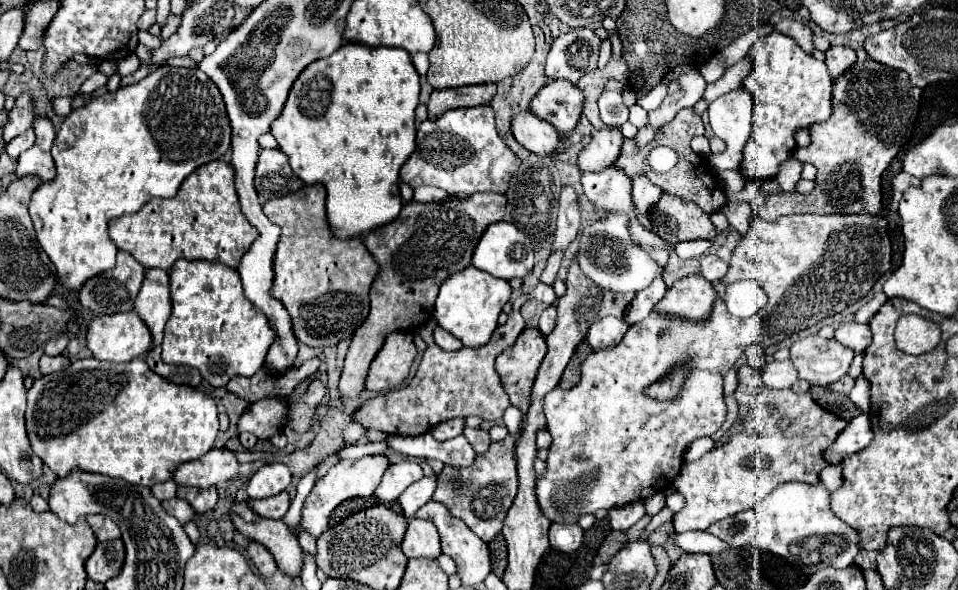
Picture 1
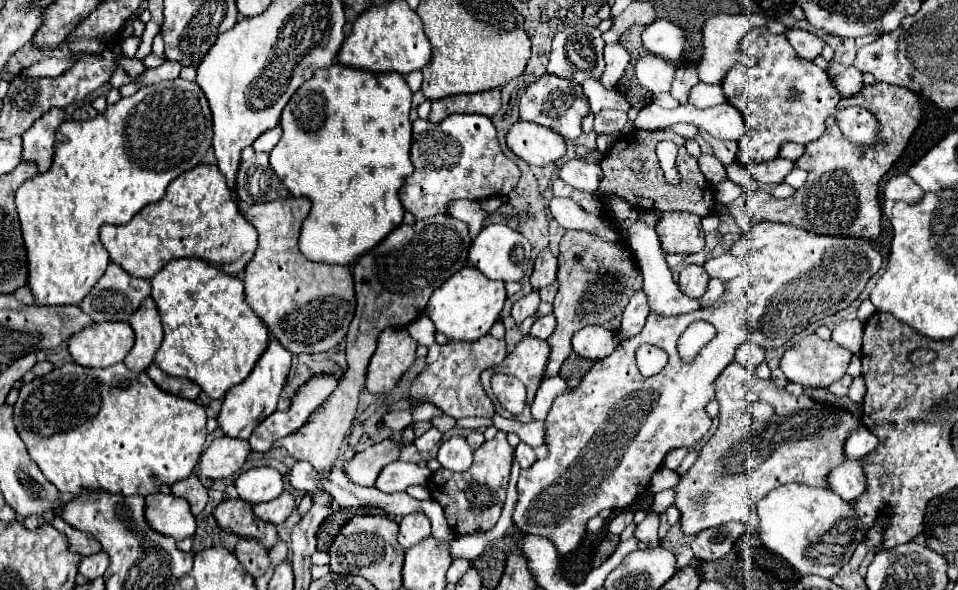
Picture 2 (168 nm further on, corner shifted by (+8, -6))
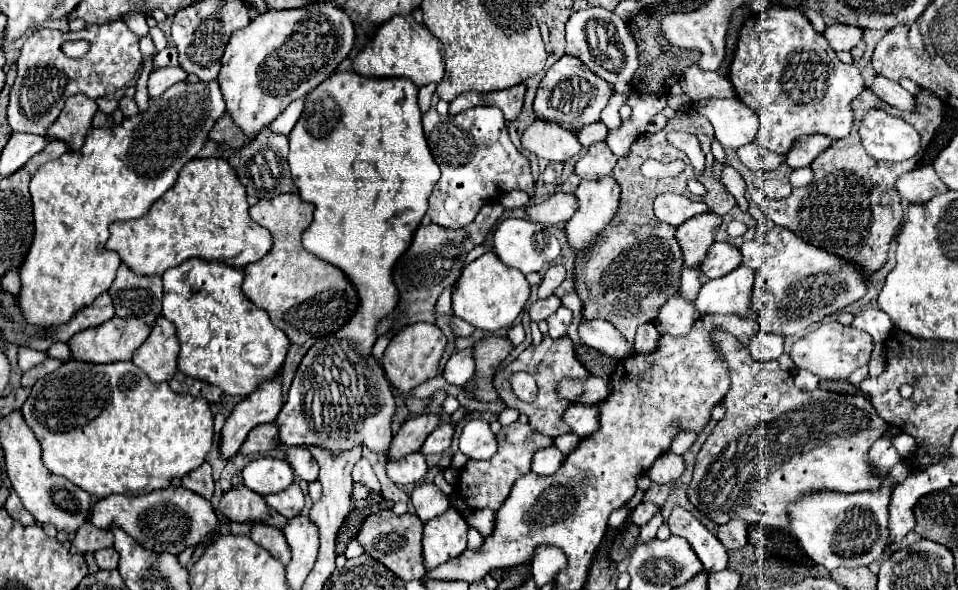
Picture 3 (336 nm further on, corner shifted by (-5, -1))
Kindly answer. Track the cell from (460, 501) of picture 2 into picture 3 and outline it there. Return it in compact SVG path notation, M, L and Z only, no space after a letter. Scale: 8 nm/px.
M520 422L502 426L500 432L496 434L496 440L498 440L498 450L490 460L468 460L466 466L460 470L456 492L460 498L464 498L464 502L468 502L470 510L484 510L484 508L490 508L494 512L500 510L514 482L530 472L532 454L540 448L552 446L552 440L548 436L536 434L528 424Z

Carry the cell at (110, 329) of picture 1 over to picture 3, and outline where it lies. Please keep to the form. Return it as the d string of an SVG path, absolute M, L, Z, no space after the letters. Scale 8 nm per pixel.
M112 318L100 326L88 328L78 332L76 336L70 338L70 350L76 360L82 362L96 362L96 364L106 364L106 362L118 362L118 360L132 360L134 350L148 338L150 326L140 322L140 318Z

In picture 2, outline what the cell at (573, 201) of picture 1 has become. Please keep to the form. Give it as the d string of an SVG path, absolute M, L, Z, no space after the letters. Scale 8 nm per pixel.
M545 249L535 259L535 267L529 281L531 281L533 291L541 291L543 287L551 285L555 279L557 279L557 257L553 257L549 249Z

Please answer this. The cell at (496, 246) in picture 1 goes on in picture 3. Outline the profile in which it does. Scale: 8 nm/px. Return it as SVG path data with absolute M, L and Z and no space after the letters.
M506 218L494 232L494 254L500 258L500 262L504 262L504 266L518 268L522 274L530 274L548 268L560 254L560 244L542 224L524 218Z

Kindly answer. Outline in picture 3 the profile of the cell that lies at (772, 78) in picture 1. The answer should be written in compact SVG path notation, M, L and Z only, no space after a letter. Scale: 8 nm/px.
M768 8L752 16L752 20L750 18L746 20L746 24L740 30L734 62L730 66L730 82L736 88L736 96L746 106L756 110L760 116L760 130L754 142L776 154L786 154L792 142L800 136L808 134L824 134L830 138L848 136L854 120L850 102L866 88L860 70L854 64L842 64L836 58L836 52L832 52L832 48L824 40L824 36L810 26L810 22L800 10L792 8Z

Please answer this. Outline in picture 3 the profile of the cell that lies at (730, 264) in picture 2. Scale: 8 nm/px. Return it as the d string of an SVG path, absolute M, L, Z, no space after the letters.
M754 240L744 242L742 248L740 248L740 252L742 252L742 264L744 266L752 268L754 272L760 270L760 266L764 264L764 256L762 256L762 250L760 250L758 242L754 242Z

